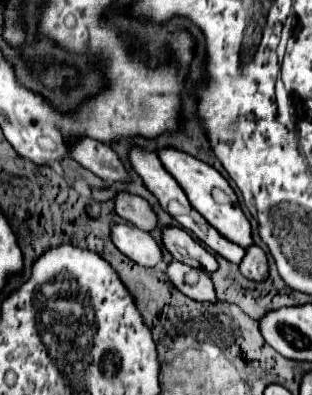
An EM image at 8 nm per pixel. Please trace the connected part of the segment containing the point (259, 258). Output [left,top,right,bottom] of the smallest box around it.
[240,245,268,281]

